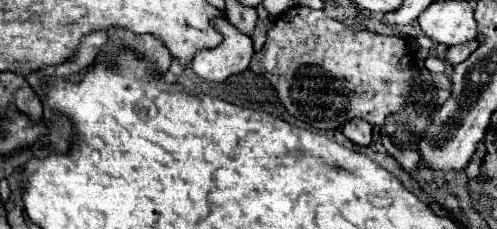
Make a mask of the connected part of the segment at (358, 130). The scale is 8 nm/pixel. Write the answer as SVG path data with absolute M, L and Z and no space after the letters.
M352 119L344 125L342 133L356 145L370 145L372 141L372 125L362 119Z

